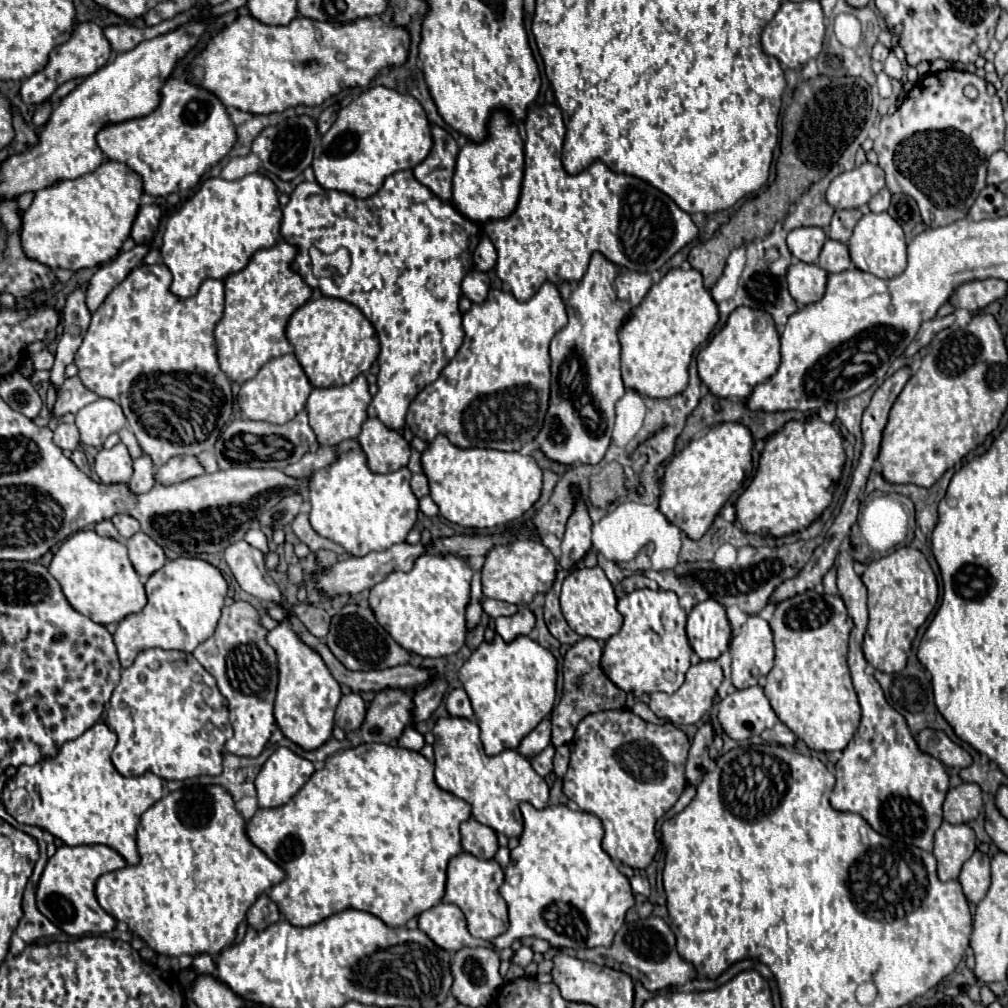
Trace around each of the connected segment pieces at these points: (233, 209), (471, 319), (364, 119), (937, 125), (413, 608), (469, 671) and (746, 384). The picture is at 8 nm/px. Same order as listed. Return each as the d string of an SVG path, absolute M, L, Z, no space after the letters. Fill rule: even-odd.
M250 173L236 181L220 177L202 181L200 191L166 221L160 255L174 277L170 291L178 297L192 297L210 277L208 271L212 271L212 279L226 279L242 271L256 251L276 245L280 221L282 209L276 185L268 177Z
M544 283L540 291L530 301L516 301L512 293L492 289L488 299L480 305L472 305L464 313L464 343L458 349L456 357L442 369L440 377L422 389L422 393L412 401L406 427L414 437L430 443L436 435L448 437L460 449L498 449L498 451L520 451L522 445L530 443L542 429L544 415L548 409L550 395L550 357L548 345L550 339L566 327L566 309L564 301L554 283Z
M372 87L350 105L340 109L338 119L322 137L318 153L314 153L312 169L316 181L324 189L342 191L358 199L366 199L382 187L388 175L414 169L432 149L432 131L426 111L412 95L390 91L388 87Z
M946 69L920 77L896 113L882 117L878 137L874 139L878 167L882 167L886 173L888 191L910 195L918 203L926 227L942 227L964 219L982 187L986 187L986 165L990 155L1000 151L1004 145L1004 125L1006 121L1000 97L988 95L986 81L978 75ZM968 83L978 89L978 99L974 101L962 93L964 85Z
M422 555L408 573L396 571L370 589L370 607L378 623L404 649L420 657L448 657L466 643L466 607L470 603L472 569L460 557Z
M498 635L494 643L482 643L462 665L458 679L470 697L486 755L518 749L520 741L550 715L556 701L556 659L524 635L512 643L504 643Z
M738 307L730 313L728 323L722 327L714 339L700 349L698 357L698 375L702 383L718 399L738 397L748 399L756 385L768 381L780 365L780 337L774 327L774 321L766 311L754 311L748 307Z

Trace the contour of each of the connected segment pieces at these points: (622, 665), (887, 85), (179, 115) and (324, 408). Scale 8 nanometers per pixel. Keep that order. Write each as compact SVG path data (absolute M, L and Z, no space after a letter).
M636 589L618 601L618 611L624 617L622 629L604 645L602 669L608 679L626 693L640 697L642 693L674 693L684 683L690 669L692 647L686 637L686 611L672 591Z
M884 71L878 73L878 77L876 77L876 87L878 87L878 93L880 93L882 99L888 99L888 97L892 95L892 83L890 83L890 79L888 79L888 75L886 75Z
M168 79L162 87L162 101L154 113L108 125L96 135L96 141L108 159L126 163L142 177L146 193L152 197L168 197L170 193L194 189L200 179L230 153L238 135L224 103L212 91L184 79Z
M358 375L352 383L340 385L340 387L328 387L328 389L312 389L308 403L306 403L306 413L310 419L310 427L316 433L316 439L320 445L336 445L344 439L354 439L358 437L362 423L366 421L366 409L370 405L370 393L368 393L368 383L364 375Z

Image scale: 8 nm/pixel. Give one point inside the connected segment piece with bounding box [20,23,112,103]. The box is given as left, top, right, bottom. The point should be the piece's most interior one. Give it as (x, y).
(88, 50)

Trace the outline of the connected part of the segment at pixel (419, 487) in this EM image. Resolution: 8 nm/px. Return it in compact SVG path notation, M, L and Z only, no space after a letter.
M416 473L416 475L412 477L412 491L414 491L414 495L416 495L418 499L430 493L428 479L426 479L426 475L424 475L424 473Z

